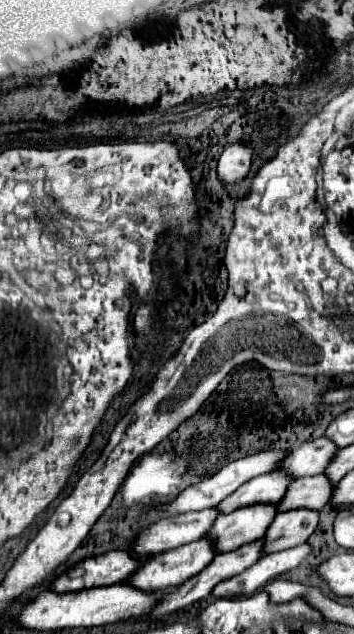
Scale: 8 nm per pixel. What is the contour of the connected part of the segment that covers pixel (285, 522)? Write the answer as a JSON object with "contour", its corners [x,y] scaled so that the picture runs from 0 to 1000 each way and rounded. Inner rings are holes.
{"contour":[[[831,803],[785,809],[740,847],[740,875],[819,866],[870,853],[898,828],[898,806]]]}

